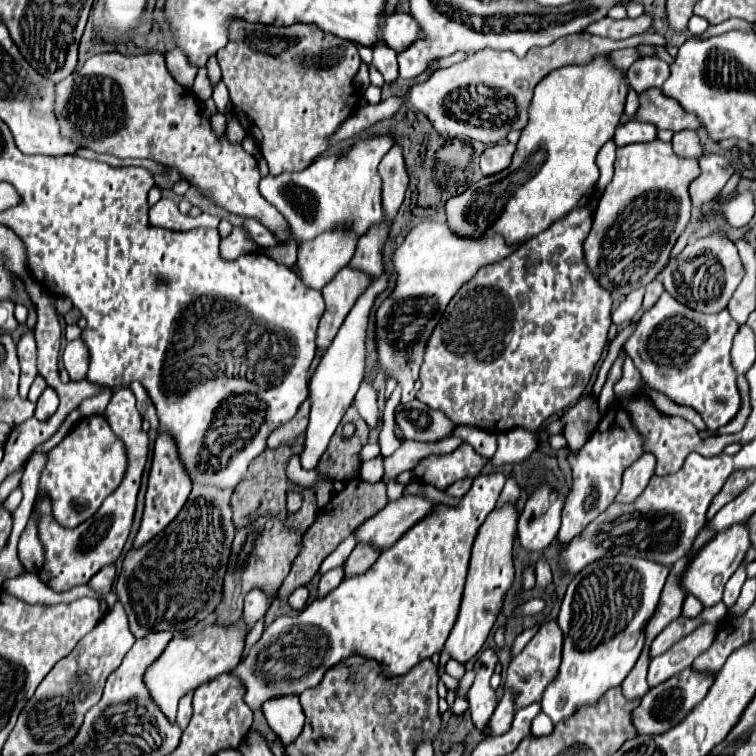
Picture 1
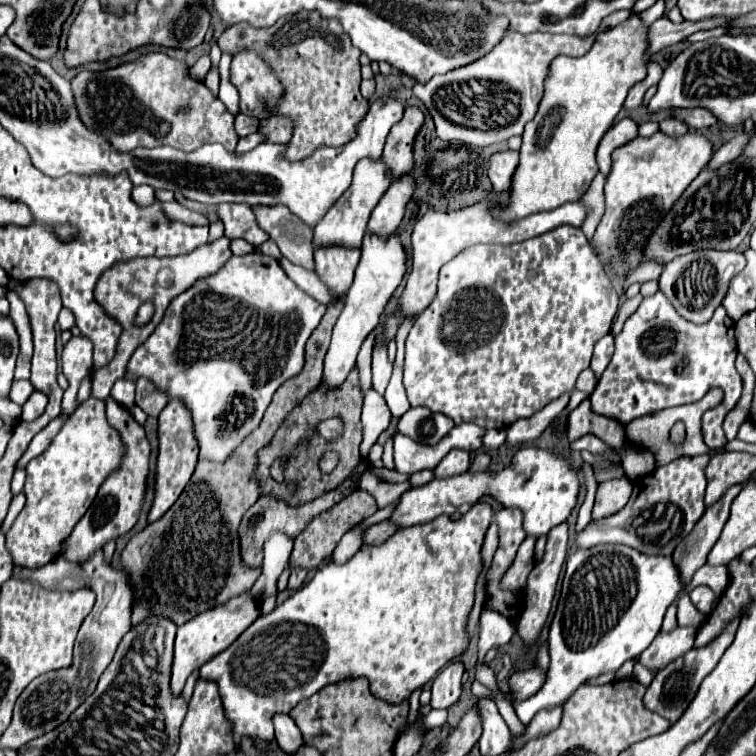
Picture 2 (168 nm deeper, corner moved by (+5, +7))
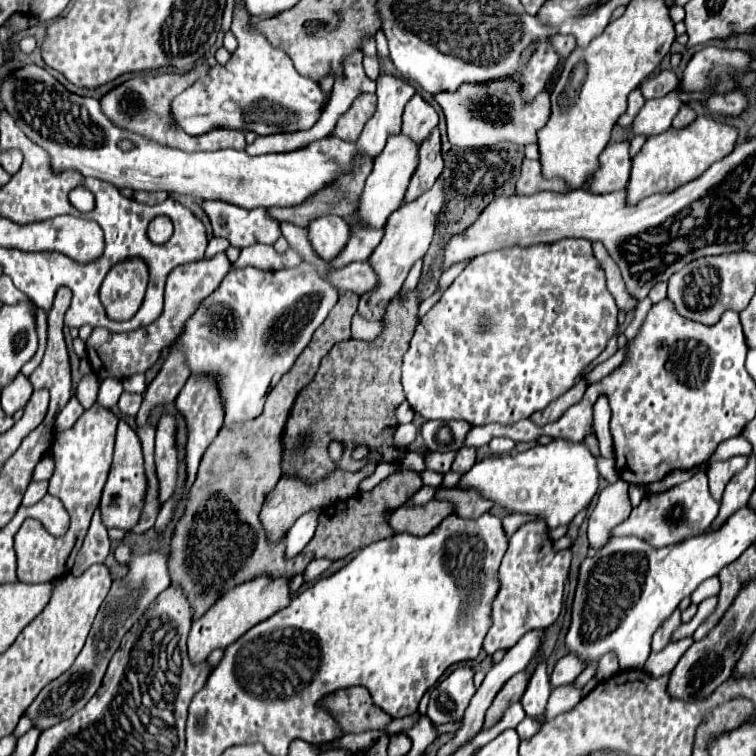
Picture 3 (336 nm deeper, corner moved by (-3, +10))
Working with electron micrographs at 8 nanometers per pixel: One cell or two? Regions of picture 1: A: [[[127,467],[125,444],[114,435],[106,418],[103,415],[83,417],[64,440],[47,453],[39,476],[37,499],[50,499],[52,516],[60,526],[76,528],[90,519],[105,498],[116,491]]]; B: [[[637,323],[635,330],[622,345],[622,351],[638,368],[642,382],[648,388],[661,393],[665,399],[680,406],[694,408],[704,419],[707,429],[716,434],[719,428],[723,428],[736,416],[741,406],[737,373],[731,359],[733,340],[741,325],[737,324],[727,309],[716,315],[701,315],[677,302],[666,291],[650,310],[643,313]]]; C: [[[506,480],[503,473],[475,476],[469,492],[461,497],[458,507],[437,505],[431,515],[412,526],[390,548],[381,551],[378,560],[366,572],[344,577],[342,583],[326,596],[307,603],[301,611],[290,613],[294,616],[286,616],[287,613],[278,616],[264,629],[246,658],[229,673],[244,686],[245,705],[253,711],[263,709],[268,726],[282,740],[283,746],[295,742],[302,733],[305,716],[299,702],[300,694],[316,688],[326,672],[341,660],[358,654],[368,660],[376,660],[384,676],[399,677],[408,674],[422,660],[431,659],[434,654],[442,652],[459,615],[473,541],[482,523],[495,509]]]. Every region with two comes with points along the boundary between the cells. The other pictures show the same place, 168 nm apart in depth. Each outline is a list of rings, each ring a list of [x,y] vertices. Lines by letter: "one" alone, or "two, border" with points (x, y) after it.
A: one
B: one
C: two, border (299, 696), (287, 695), (272, 698), (262, 706), (263, 708)

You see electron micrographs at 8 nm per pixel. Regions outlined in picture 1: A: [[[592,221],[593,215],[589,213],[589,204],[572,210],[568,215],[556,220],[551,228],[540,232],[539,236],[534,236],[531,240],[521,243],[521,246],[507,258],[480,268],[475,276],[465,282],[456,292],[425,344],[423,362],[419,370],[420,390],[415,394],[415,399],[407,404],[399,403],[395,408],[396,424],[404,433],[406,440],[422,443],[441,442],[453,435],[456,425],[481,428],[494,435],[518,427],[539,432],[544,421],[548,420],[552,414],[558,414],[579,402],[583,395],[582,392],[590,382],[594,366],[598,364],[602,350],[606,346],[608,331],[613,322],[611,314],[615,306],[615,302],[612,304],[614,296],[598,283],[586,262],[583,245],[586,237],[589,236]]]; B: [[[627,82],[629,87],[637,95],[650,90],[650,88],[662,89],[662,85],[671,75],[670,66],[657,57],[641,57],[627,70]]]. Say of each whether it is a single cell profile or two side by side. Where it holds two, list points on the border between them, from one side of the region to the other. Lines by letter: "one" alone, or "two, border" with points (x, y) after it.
A: two, border (415, 399), (418, 399), (432, 409), (441, 411), (456, 424)
B: one

